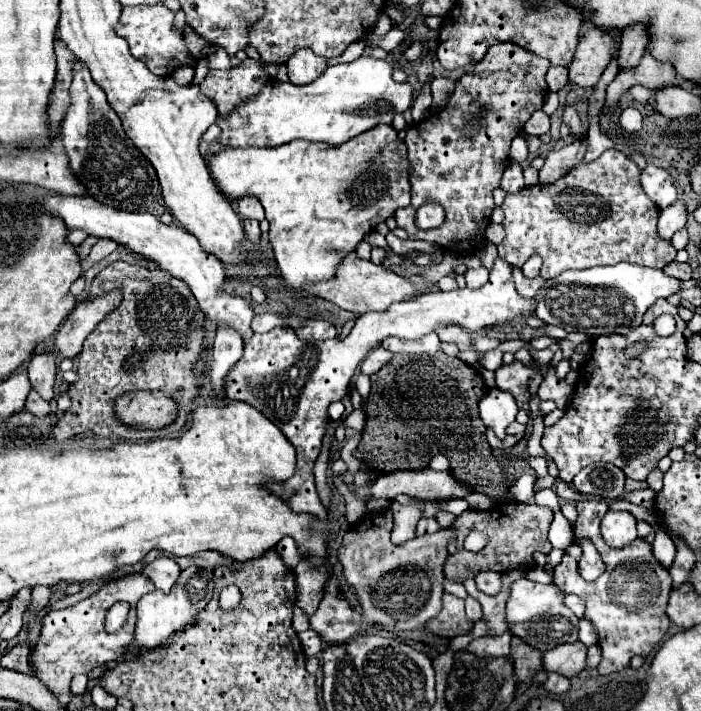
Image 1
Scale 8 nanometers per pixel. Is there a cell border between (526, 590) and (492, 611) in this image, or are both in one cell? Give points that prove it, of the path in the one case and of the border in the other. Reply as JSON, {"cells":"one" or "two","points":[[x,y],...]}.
{"cells":"two","points":[[508,630],[505,615],[505,607],[506,602],[508,601],[510,586],[513,581],[524,578]]}

